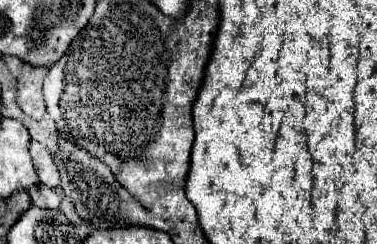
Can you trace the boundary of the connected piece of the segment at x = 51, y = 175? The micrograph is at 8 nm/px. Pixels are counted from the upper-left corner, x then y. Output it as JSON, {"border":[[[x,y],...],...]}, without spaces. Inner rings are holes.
{"border":[[[32,141],[30,143],[30,155],[34,159],[34,167],[40,175],[40,181],[48,187],[60,187],[60,171],[54,163],[54,155],[48,151],[46,145]]]}

